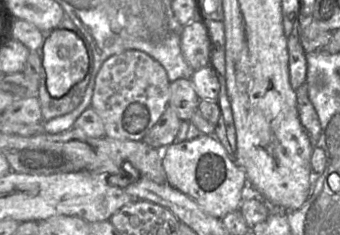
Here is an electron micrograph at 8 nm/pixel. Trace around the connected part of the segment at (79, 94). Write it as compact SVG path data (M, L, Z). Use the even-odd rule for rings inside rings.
M91 48L87 50L87 56L89 60L88 69L85 77L79 83L74 85L64 96L54 98L49 94L47 90L47 72L43 64L43 55L39 53L40 84L37 93L37 98L40 103L43 122L68 114L79 106L84 97L93 69L93 54Z

